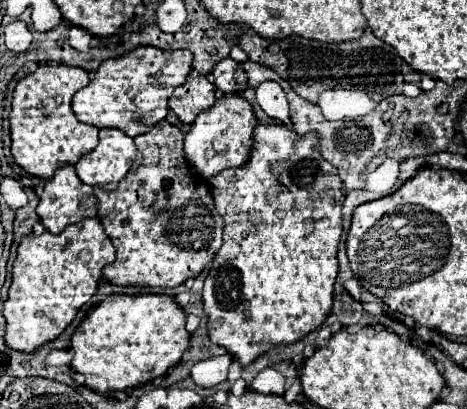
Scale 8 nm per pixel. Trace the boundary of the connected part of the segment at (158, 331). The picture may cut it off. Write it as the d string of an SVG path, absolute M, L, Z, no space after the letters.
M114 295L104 299L78 325L78 329L72 335L70 347L74 351L70 367L86 377L86 387L90 387L92 391L108 393L138 387L156 377L162 377L170 367L174 367L182 359L184 351L190 347L190 333L186 331L186 313L170 295Z

